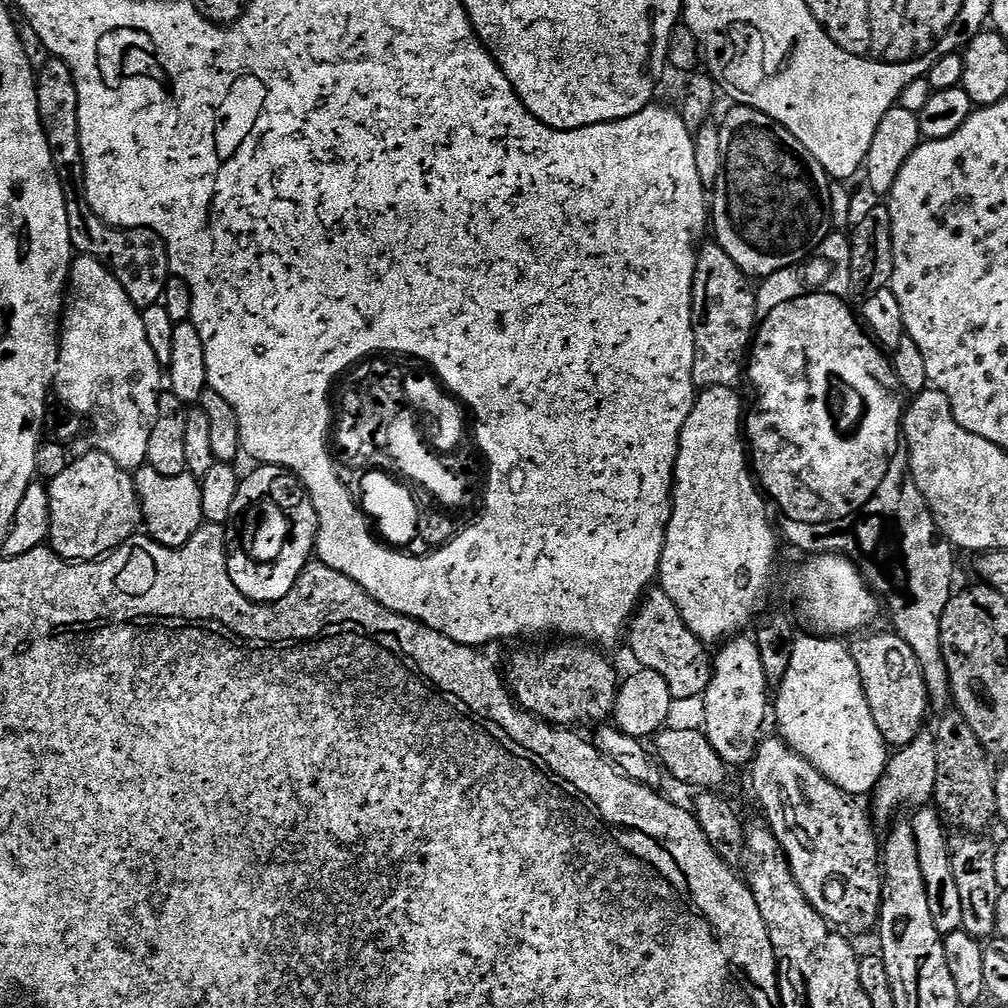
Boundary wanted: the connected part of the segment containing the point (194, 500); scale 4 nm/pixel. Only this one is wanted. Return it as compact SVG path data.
M147 466L135 469L136 492L140 495L140 510L142 524L147 535L159 544L168 548L180 548L205 523L203 514L203 498L201 494L201 481L192 477L192 474L182 476L163 476L158 470Z

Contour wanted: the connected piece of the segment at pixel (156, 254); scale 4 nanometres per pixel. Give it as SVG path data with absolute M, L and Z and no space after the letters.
M79 183L69 185L68 218L73 233L78 234L78 248L83 255L96 256L112 271L126 290L126 294L143 310L161 303L164 288L168 285L168 250L164 239L148 228L113 228L90 210Z

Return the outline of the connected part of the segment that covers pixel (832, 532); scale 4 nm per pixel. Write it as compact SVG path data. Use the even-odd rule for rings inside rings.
M900 424L896 428L896 446L894 446L892 454L890 454L890 456L888 456L888 460L886 460L886 468L884 468L884 472L882 472L882 476L880 476L878 484L876 484L876 486L874 486L874 490L872 490L872 492L866 496L866 500L864 500L864 502L860 502L860 504L858 504L856 508L852 508L850 512L846 512L846 514L842 514L842 516L834 516L834 518L824 518L824 520L800 520L800 518L795 518L794 516L788 515L787 508L779 508L778 518L782 523L782 526L780 525L780 530L783 534L783 537L785 534L787 540L792 545L796 546L800 550L804 550L804 553L807 555L853 554L852 552L856 552L860 548L860 556L862 559L864 559L864 564L862 563L864 578L867 580L869 588L871 588L872 591L876 593L877 597L882 598L883 603L885 600L890 618L894 624L892 625L893 631L902 637L908 645L910 645L911 650L913 650L913 653L919 662L923 678L925 680L926 689L928 691L929 703L931 704L931 707L933 709L935 707L936 709L940 710L939 712L942 712L949 707L947 704L951 703L952 695L950 689L949 670L947 668L947 662L945 661L945 656L943 656L943 648L941 646L941 618L944 608L954 592L952 580L954 578L954 554L956 554L956 552L953 548L953 545L947 539L941 537L935 516L932 515L931 509L928 508L924 496L921 495L920 492L910 491L908 478L900 478L900 468L909 468L908 456L900 456L900 450L902 450L902 448L908 448L908 444L905 442L903 425Z

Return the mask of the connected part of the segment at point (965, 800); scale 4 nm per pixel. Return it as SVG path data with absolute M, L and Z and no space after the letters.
M950 710L942 717L934 730L938 764L933 794L935 807L947 823L968 828L972 834L983 833L980 831L997 819L996 772L990 762L991 755L960 711Z

